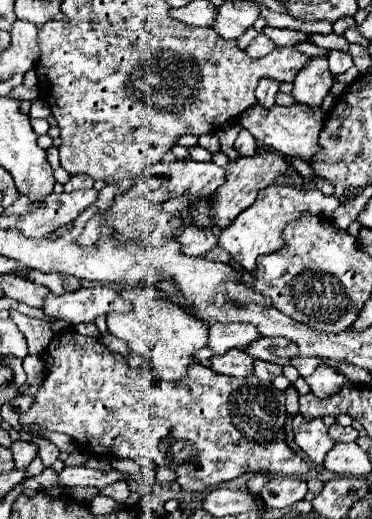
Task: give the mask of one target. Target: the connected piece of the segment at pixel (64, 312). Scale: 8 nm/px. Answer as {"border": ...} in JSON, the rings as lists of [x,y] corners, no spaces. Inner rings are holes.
{"border":[[[79,288],[75,292],[65,292],[61,296],[49,292],[41,308],[47,316],[65,320],[69,324],[93,322],[101,314],[129,312],[131,304],[121,300],[113,288]]]}

